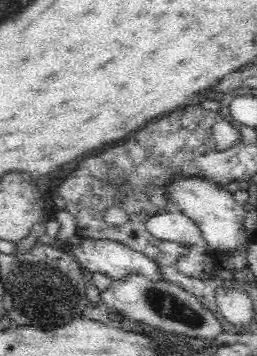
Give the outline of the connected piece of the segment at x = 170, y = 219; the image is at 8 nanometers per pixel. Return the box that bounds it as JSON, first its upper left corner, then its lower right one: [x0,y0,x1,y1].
[145,209,208,249]

